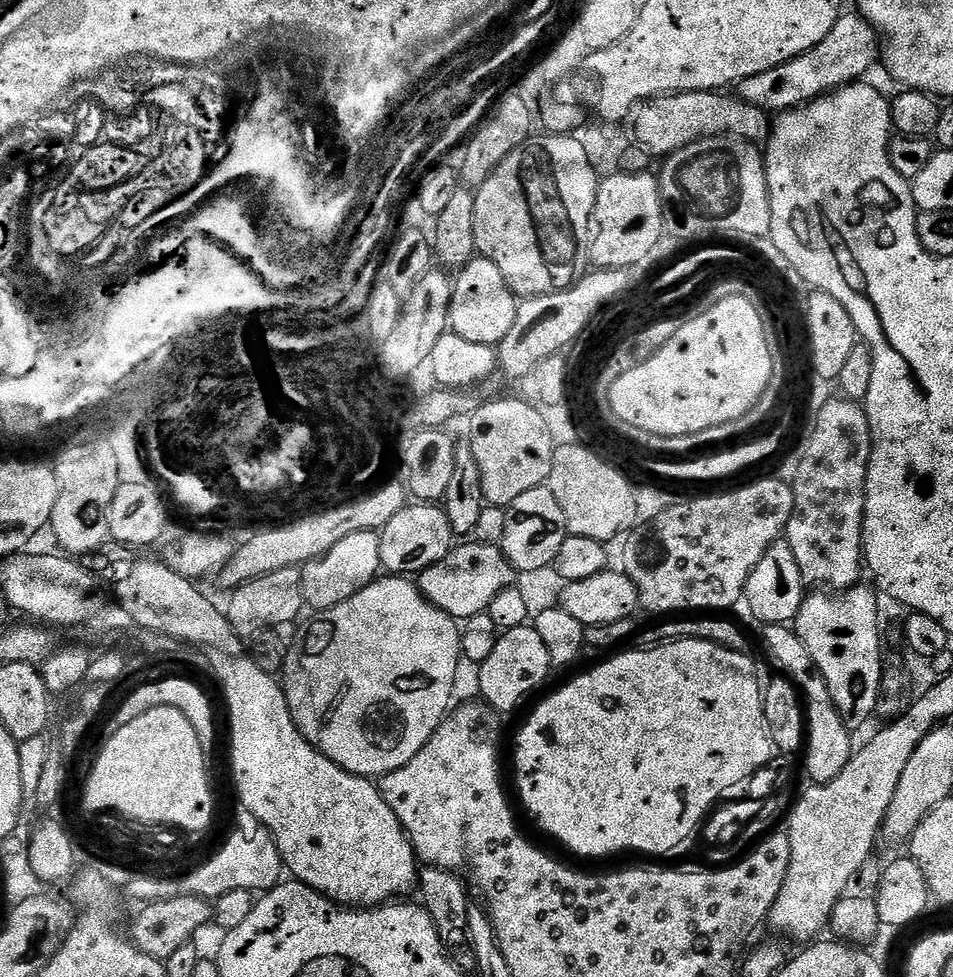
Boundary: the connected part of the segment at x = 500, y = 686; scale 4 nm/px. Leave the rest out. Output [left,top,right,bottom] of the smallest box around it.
[478,626,552,714]

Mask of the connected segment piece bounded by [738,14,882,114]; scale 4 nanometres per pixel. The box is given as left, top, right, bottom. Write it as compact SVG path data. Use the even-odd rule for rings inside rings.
M841 14L830 34L826 34L818 46L790 62L782 62L782 66L774 66L762 74L741 80L738 96L744 103L762 109L765 114L789 112L791 108L800 108L819 96L827 96L837 88L845 88L867 77L864 75L871 70L875 60L877 63L881 52L882 41L871 22L859 14Z

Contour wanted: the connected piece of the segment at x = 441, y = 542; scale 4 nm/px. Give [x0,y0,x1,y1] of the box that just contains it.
[379,502,454,574]

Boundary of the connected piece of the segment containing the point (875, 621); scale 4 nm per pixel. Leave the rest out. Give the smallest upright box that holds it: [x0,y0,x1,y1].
[794,582,885,730]

